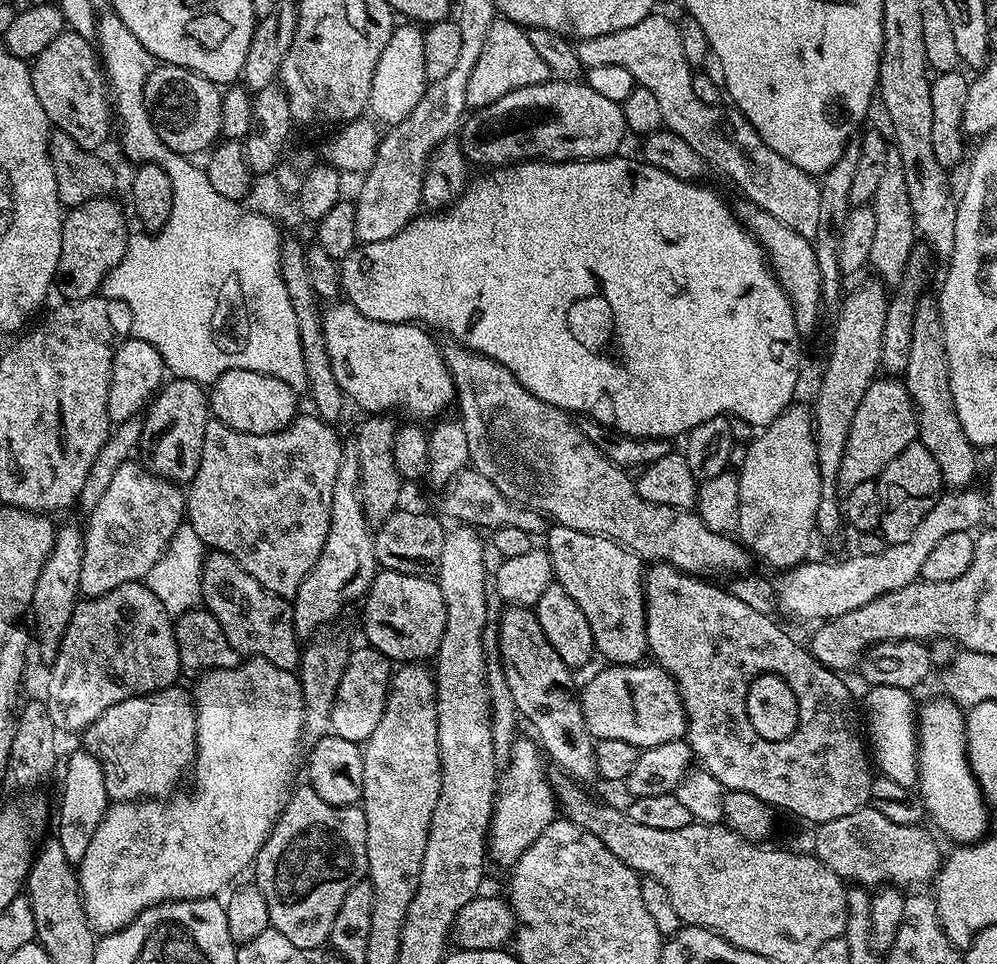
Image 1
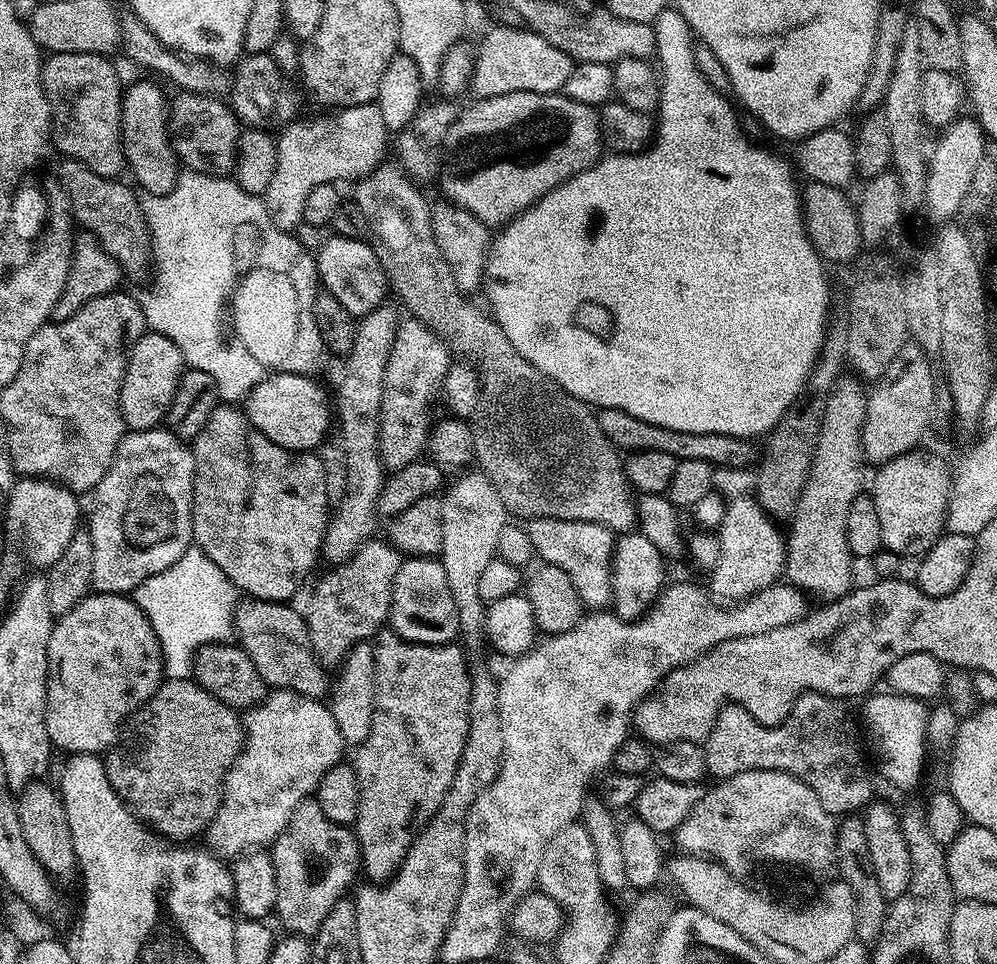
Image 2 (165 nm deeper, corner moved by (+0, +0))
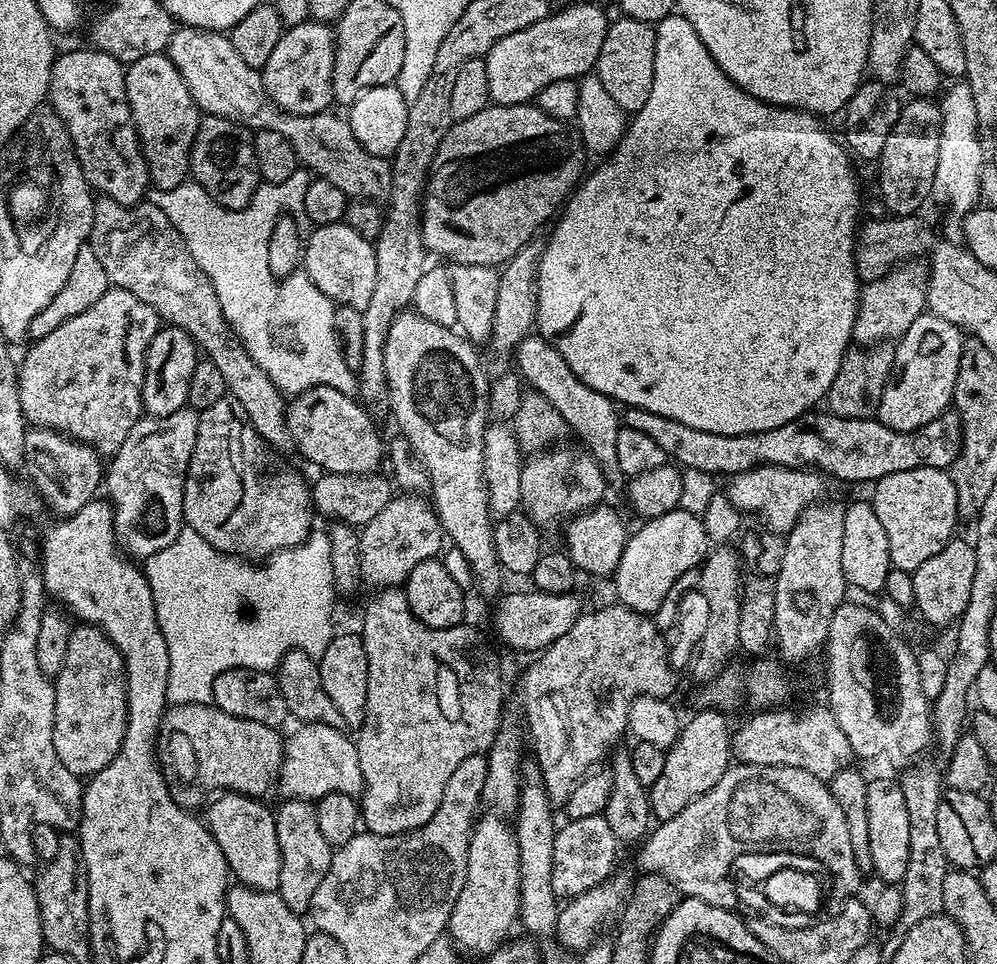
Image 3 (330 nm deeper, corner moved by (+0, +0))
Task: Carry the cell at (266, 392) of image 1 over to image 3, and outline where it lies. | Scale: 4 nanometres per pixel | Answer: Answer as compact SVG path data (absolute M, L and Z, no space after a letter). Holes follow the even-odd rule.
M314 386L291 397L286 404L286 422L288 433L292 435L292 444L312 464L317 464L324 472L334 474L362 474L376 472L386 460L386 440L380 437L376 424L372 421L373 413L365 408L355 395L334 390L330 386Z

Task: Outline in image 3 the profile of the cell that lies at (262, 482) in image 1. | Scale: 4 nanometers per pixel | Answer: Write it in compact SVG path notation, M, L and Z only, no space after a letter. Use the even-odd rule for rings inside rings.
M225 394L214 402L214 406L200 412L198 438L190 454L188 476L184 480L182 506L185 525L193 528L207 547L245 562L260 562L284 548L298 546L308 539L314 528L309 481L304 481L303 474L292 468L268 468L267 462L260 457L260 448L260 435L246 418L246 410L242 410L234 397Z

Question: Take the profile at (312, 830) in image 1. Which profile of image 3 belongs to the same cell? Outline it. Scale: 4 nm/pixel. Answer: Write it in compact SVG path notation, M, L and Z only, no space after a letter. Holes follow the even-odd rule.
M285 799L284 805L275 809L278 850L282 854L282 882L278 889L282 902L290 906L297 914L304 914L311 909L314 890L318 890L326 870L330 870L332 844L326 842L322 830L318 827L318 814L315 803L307 800Z

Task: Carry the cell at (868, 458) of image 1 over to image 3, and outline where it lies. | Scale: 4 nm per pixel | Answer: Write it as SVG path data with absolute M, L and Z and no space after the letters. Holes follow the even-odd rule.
M931 314L914 318L910 330L906 330L896 344L892 373L886 382L886 390L882 390L879 420L890 426L890 430L909 432L918 430L918 426L926 426L926 422L934 422L934 418L949 411L965 339L961 325L946 322L946 318Z

